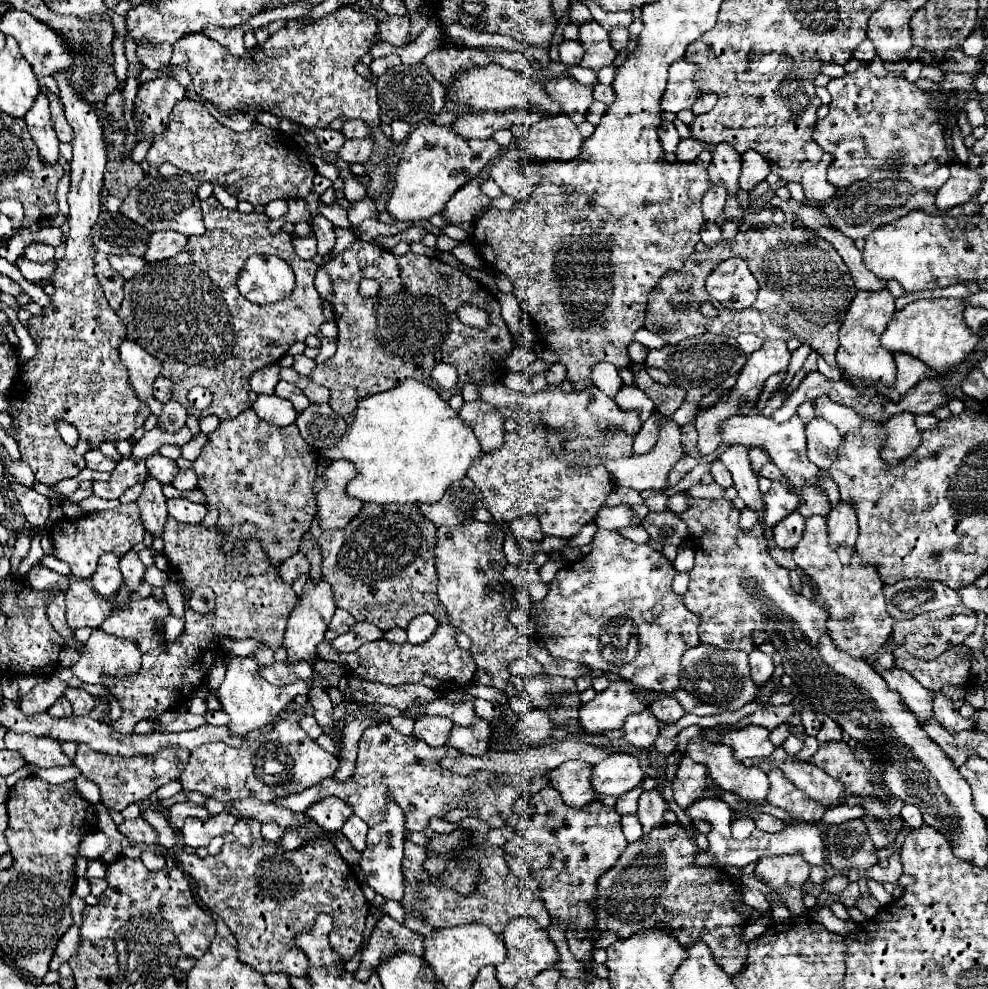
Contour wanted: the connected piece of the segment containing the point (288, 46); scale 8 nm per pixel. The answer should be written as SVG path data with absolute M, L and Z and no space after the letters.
M341 6L339 10L313 22L289 20L287 26L281 28L277 34L273 34L267 42L255 46L255 60L247 60L245 56L235 58L227 52L225 46L217 44L215 40L199 32L199 34L183 36L173 46L171 64L187 68L187 72L193 78L193 84L189 86L189 90L207 98L223 112L233 112L233 110L247 112L255 106L263 106L263 110L269 110L275 116L285 116L291 122L297 122L309 128L329 128L329 124L341 116L359 118L363 122L369 122L371 128L375 128L381 124L377 88L373 82L363 80L355 72L355 66L363 60L367 50L377 42L377 30L379 30L377 18L355 10L353 6Z

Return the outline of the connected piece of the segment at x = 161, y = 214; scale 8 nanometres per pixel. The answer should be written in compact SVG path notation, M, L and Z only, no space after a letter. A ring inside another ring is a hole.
M175 174L175 176L145 176L137 188L129 192L129 196L121 204L121 214L135 220L137 224L143 224L149 232L157 230L175 230L185 236L203 234L205 226L201 220L201 206L197 198L197 186L199 182L193 176Z

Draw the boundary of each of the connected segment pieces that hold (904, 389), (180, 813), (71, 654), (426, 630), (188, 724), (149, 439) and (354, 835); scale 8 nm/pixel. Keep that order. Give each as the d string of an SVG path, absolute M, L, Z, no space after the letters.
M895 354L897 364L897 380L891 390L885 390L885 396L889 396L893 402L899 402L911 388L915 388L923 378L927 378L927 366L921 364L921 360L907 356L907 354Z
M177 802L177 804L173 804L173 806L169 808L169 824L171 824L175 830L179 830L179 828L183 826L185 818L189 818L189 816L193 816L193 818L207 818L209 812L207 812L207 808L195 806L195 804L191 804L191 802Z
M63 648L61 654L59 654L59 666L69 668L69 666L73 666L77 660L79 660L79 654L77 654L75 650L71 650L71 648Z
M429 614L415 616L407 628L409 644L423 644L435 632L435 628L437 628L437 620L433 616L429 616Z
M167 712L155 722L157 732L181 732L181 730L193 730L205 726L205 716L195 716L191 712Z
M185 424L179 432L169 432L169 430L165 430L165 428L161 428L161 426L155 426L153 430L149 430L149 432L145 432L143 434L143 438L141 440L137 440L135 444L133 444L133 456L137 456L137 458L149 458L151 454L155 454L161 446L165 446L165 444L177 444L177 446L183 446L183 444L187 444L191 438L189 438L189 426Z
M355 814L345 822L345 826L343 826L343 834L349 838L349 842L353 844L353 848L355 850L359 850L359 852L363 852L365 850L365 836L367 836L367 830L369 830L369 826L361 820L361 818L357 818Z

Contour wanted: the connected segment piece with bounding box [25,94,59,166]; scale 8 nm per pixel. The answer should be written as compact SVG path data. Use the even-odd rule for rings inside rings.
M45 94L37 96L35 106L27 112L25 116L27 122L27 130L33 136L33 142L37 144L41 162L45 166L53 166L59 160L59 140L53 132L53 124L49 120L49 102Z

